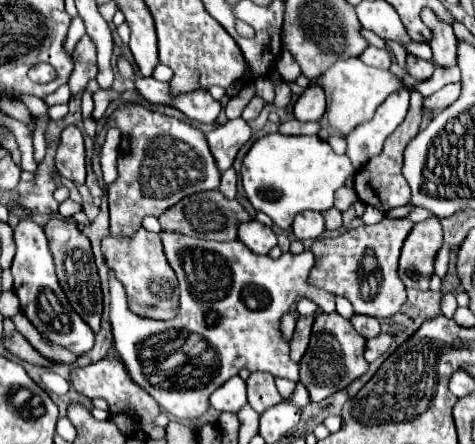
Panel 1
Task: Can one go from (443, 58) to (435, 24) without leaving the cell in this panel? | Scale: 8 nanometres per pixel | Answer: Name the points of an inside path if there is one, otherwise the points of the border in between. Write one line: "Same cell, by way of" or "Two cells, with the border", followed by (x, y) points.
Same cell, by way of (440, 41)

